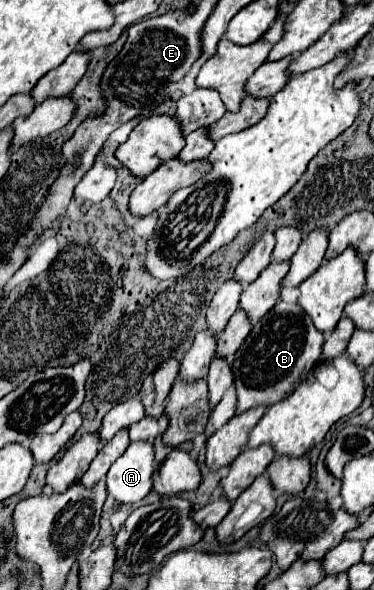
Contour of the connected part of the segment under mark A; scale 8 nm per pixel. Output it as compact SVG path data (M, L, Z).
M153 440L133 442L107 472L107 492L119 504L143 500L153 488L155 474Z

